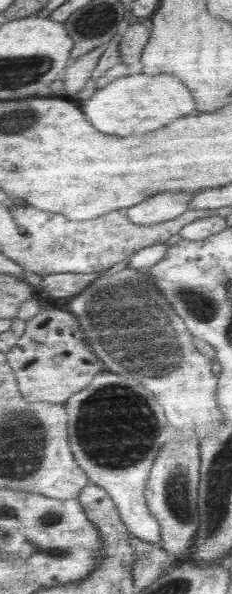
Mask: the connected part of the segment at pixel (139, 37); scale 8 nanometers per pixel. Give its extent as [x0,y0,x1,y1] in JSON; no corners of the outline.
[119,23,151,65]

